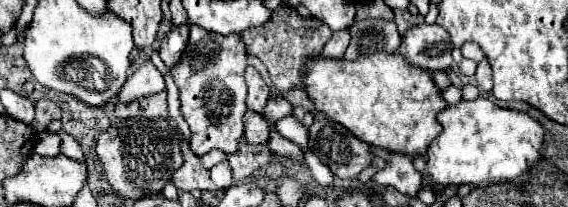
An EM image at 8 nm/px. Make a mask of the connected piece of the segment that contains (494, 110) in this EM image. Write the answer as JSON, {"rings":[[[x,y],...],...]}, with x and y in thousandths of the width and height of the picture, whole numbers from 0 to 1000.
{"rings":[[[857,473],[840,483],[812,483],[805,512],[787,512],[769,551],[780,628],[759,686],[752,725],[752,821],[748,841],[762,889],[798,899],[798,889],[850,889],[850,879],[896,879],[928,831],[938,792],[945,792],[956,715],[956,609],[931,560],[928,541],[879,522]]]}

